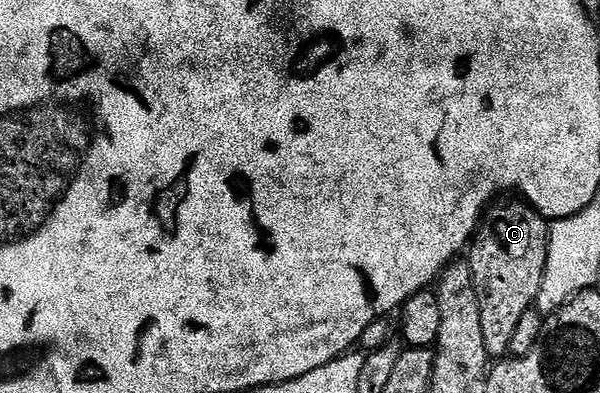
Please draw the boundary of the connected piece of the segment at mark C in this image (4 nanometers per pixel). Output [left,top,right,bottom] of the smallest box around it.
[466,199,549,358]

